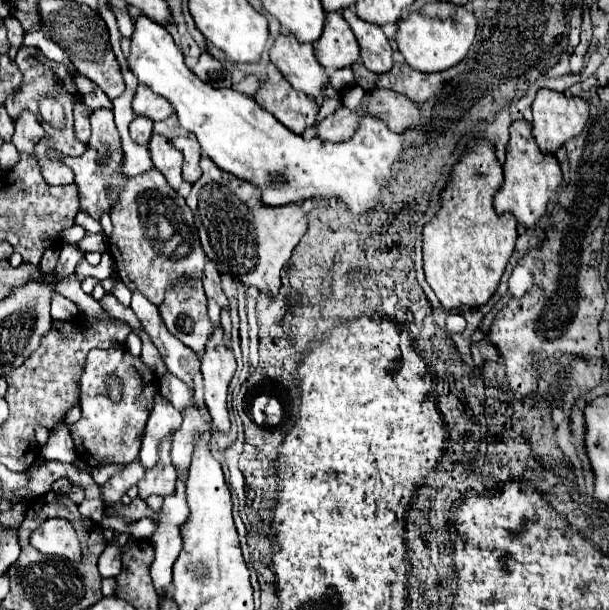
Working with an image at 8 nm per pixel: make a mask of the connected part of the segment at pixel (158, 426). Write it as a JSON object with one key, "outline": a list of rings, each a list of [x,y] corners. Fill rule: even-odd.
{"outline":[[[155,393],[153,395],[153,409],[147,419],[147,427],[145,427],[145,439],[141,445],[141,465],[145,469],[155,467],[159,443],[165,437],[173,435],[175,429],[179,429],[181,421],[183,421],[181,413],[161,393]]]}

